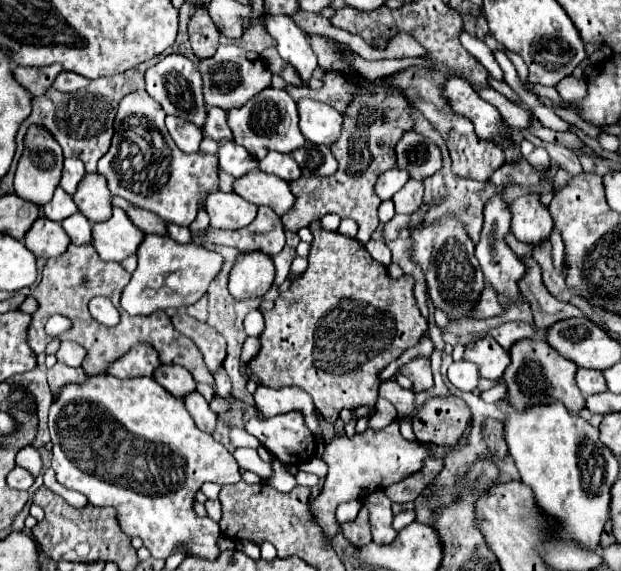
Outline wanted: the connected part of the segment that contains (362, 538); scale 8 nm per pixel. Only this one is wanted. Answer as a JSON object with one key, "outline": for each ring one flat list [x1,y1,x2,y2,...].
{"outline":[[366,507,360,509,358,517,350,523,342,523,342,533,344,537,356,545,356,547,362,547,362,545,368,545,372,541,372,534,369,525,369,513]]}

